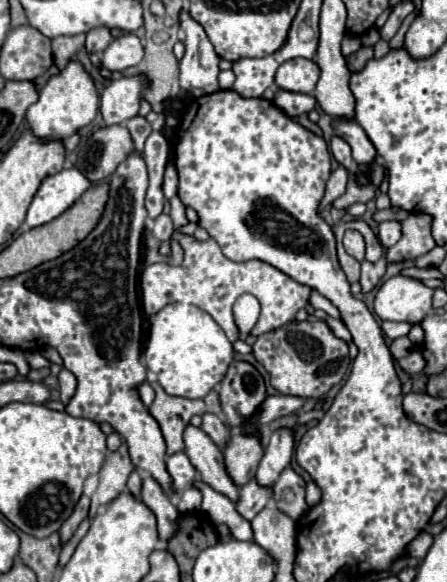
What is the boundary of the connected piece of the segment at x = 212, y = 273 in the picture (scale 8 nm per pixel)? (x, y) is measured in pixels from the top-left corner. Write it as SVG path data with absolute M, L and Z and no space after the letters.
M174 232L174 238L184 248L184 262L180 266L156 262L156 264L146 266L142 272L140 286L142 286L142 304L144 304L146 314L156 314L160 308L172 302L194 304L202 308L204 312L208 312L216 320L216 324L226 332L228 340L234 342L238 340L238 328L232 318L232 304L240 294L244 292L254 294L262 306L260 320L252 330L254 336L272 332L292 322L296 312L304 308L310 300L312 290L308 286L294 282L290 276L286 276L278 268L272 268L266 262L260 262L260 260L232 262L222 254L222 249L214 240L198 242L194 236L182 236L178 232Z

